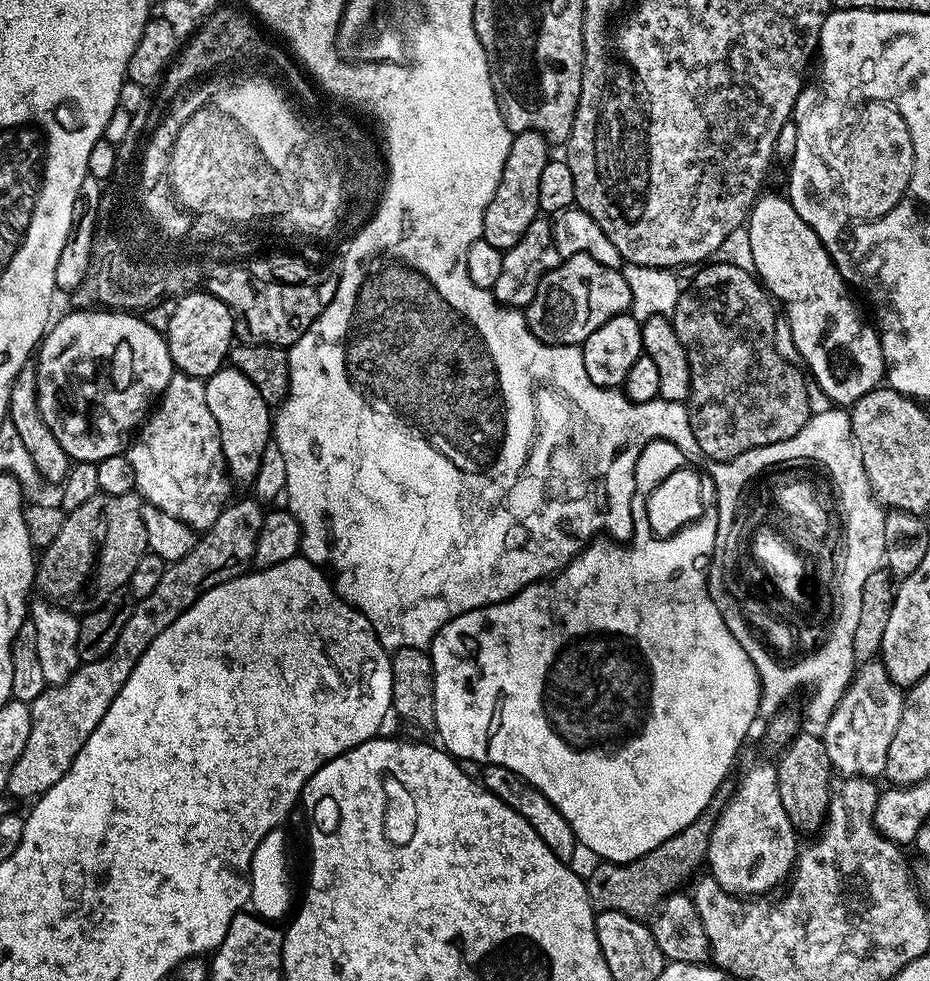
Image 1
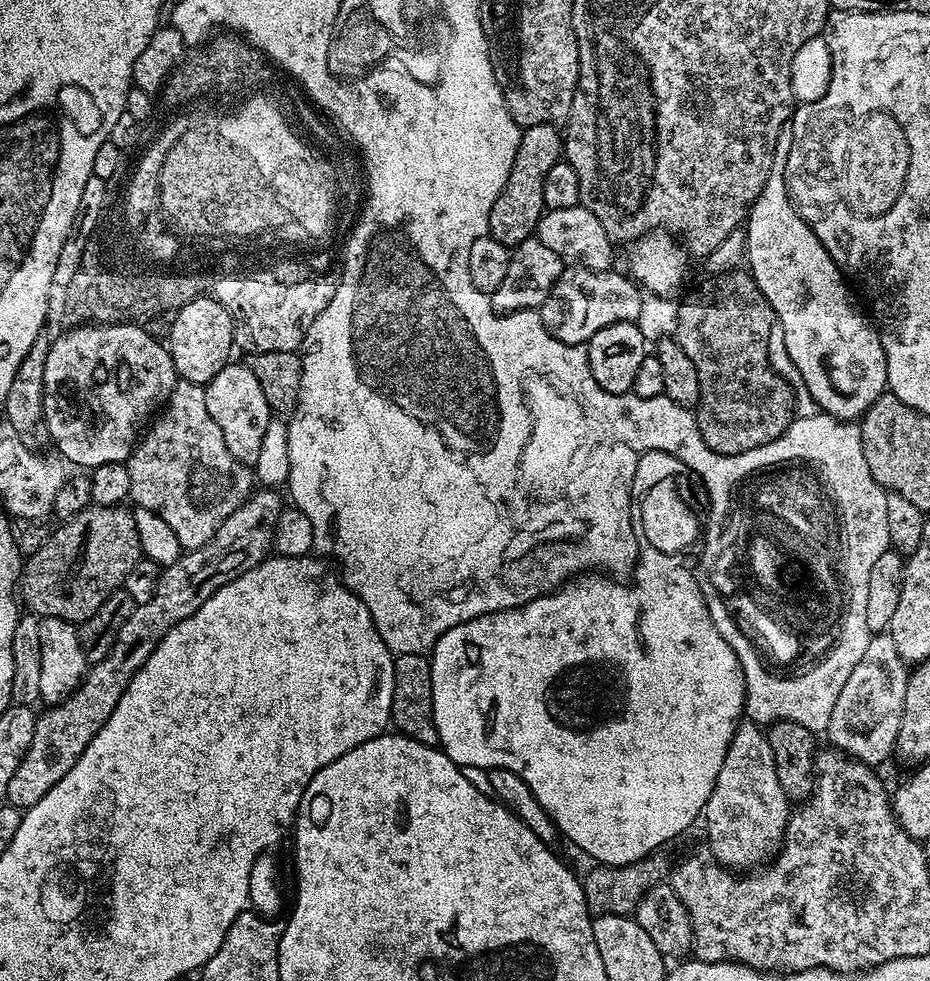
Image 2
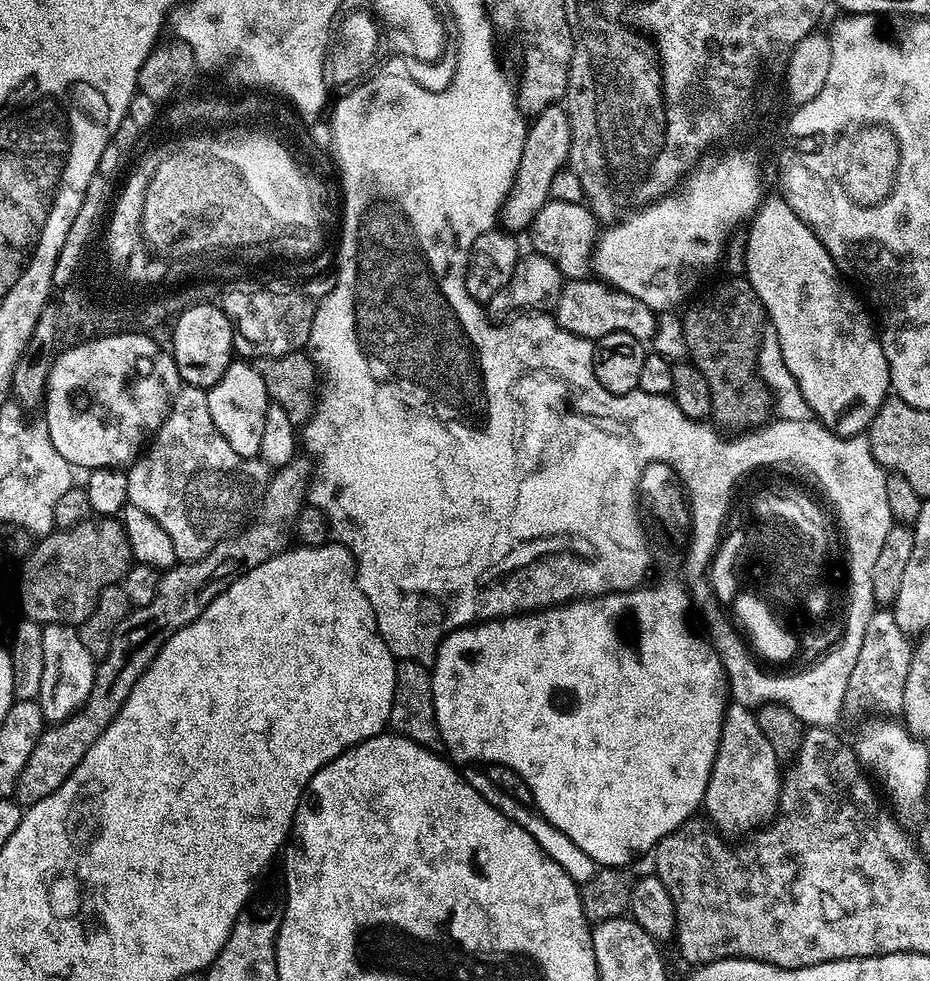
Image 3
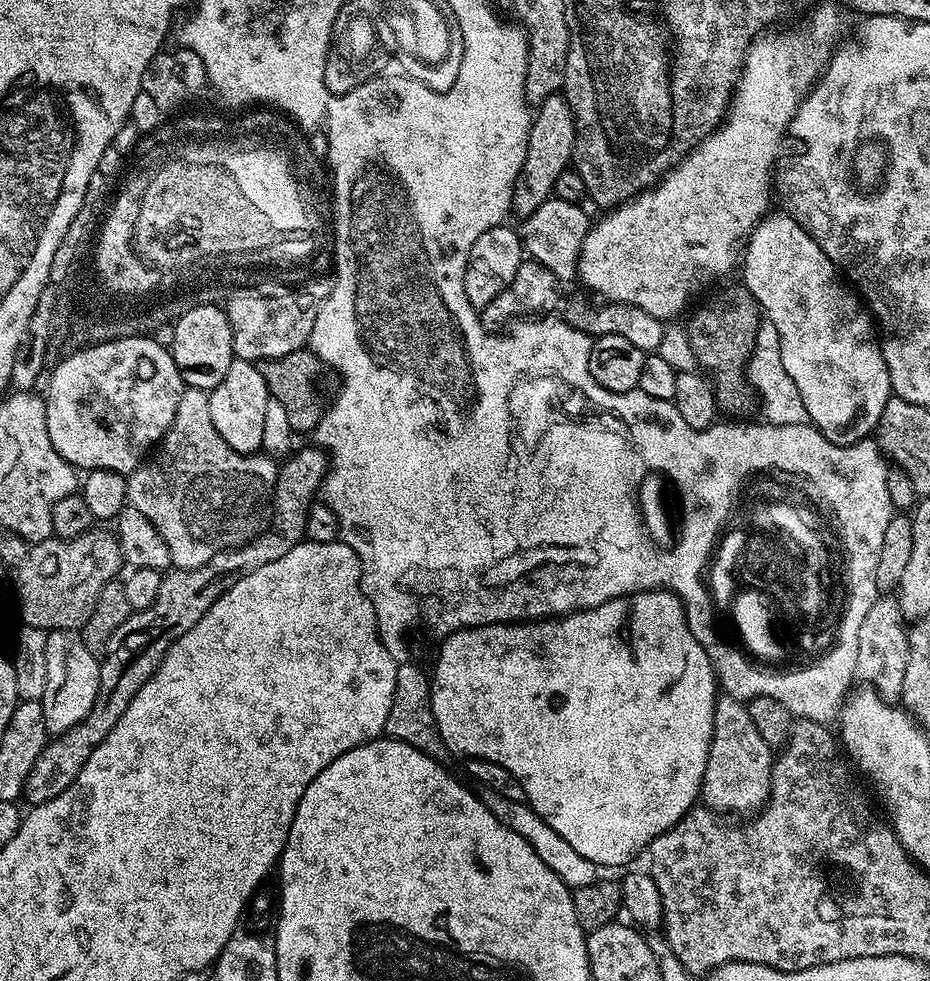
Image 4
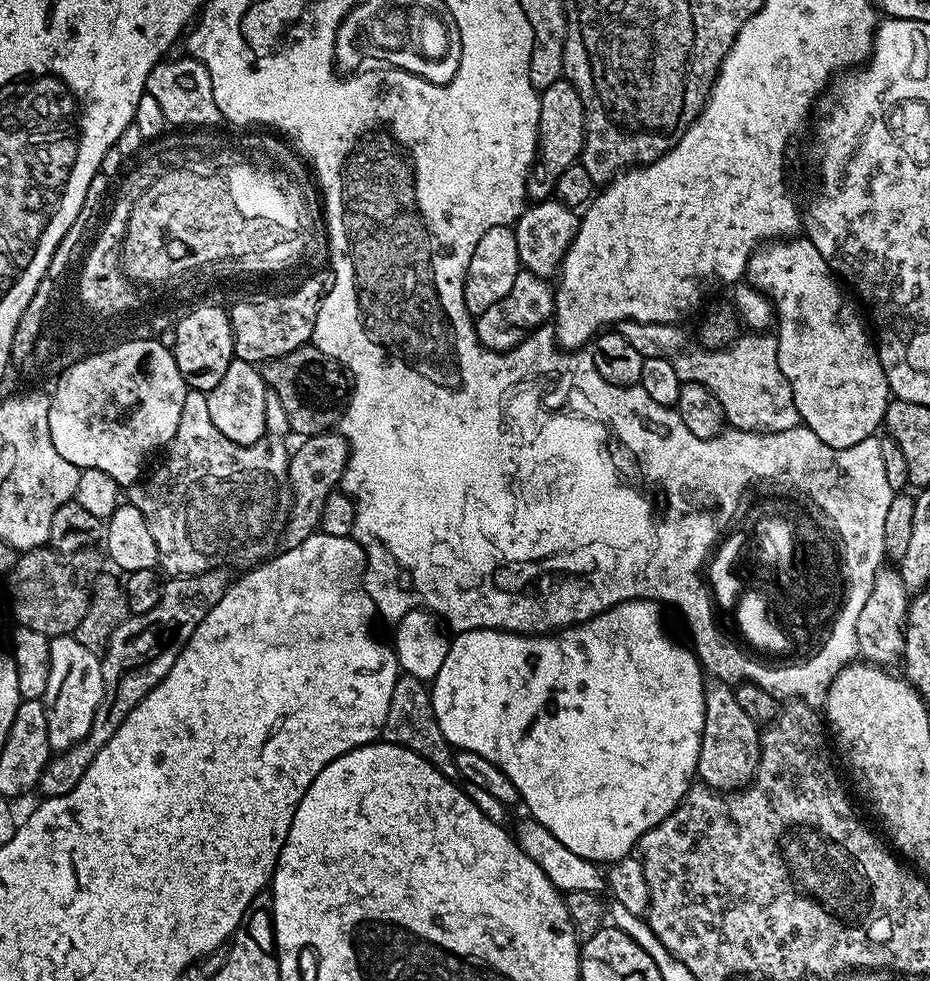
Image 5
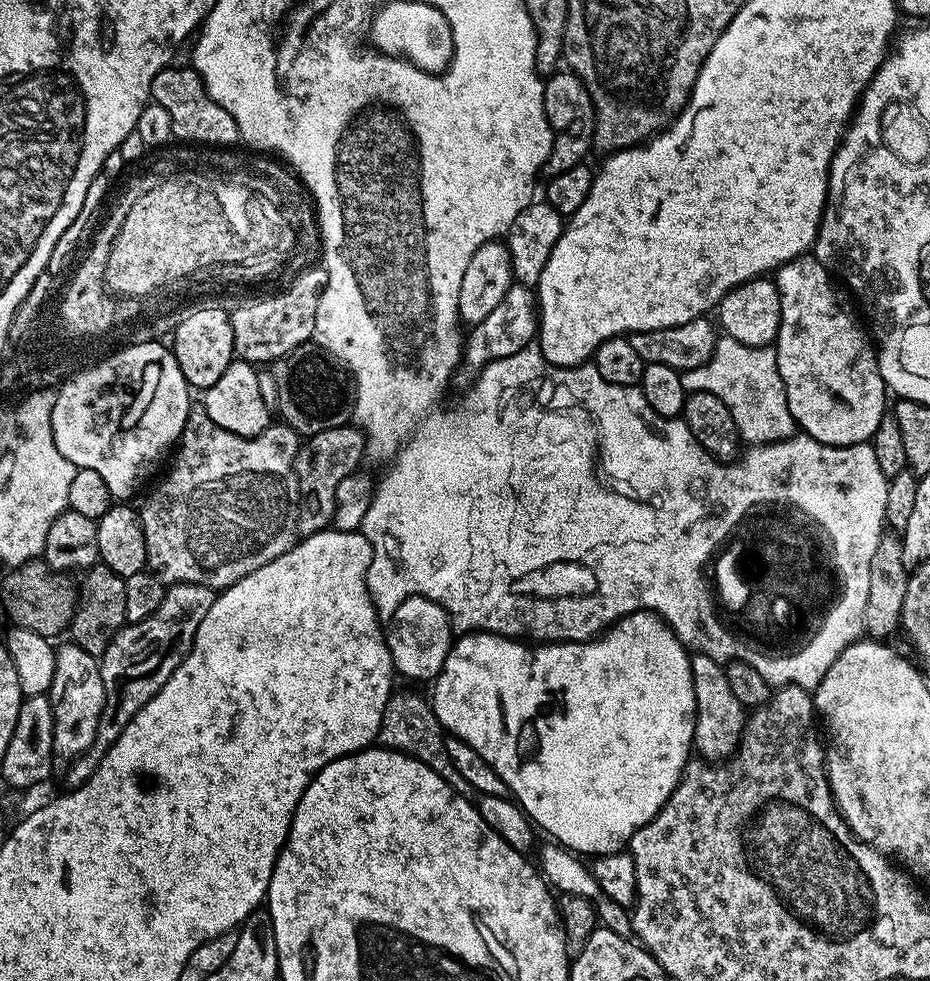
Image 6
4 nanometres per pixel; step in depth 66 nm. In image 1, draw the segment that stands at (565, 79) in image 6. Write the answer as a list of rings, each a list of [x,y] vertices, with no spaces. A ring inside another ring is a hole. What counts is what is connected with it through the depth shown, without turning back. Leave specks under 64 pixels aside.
[[[518,132],[513,135],[510,154],[506,154],[506,166],[502,170],[498,190],[494,190],[494,198],[490,198],[490,206],[486,206],[482,222],[482,239],[490,242],[490,246],[501,250],[514,247],[522,238],[522,234],[526,234],[530,222],[534,222],[541,215],[538,182],[541,181],[542,170],[546,170],[550,159],[548,148],[549,141],[544,139],[541,132]]]

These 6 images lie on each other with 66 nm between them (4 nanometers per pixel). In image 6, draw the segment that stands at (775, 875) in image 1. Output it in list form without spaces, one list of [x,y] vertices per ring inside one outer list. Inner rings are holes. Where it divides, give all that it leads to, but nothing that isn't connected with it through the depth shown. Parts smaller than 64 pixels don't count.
[[[699,654],[691,657],[692,677],[694,678],[694,698],[696,699],[696,729],[694,748],[703,759],[709,762],[723,762],[736,753],[746,723],[745,705],[734,698],[730,682],[726,682],[725,665],[714,658]]]

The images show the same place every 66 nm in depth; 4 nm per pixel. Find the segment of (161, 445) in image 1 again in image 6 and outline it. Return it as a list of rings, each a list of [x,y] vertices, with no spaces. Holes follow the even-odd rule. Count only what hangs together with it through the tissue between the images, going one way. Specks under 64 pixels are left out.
[[[194,406],[188,411],[186,426],[182,430],[178,447],[171,457],[172,469],[168,477],[149,494],[144,505],[139,505],[140,525],[146,538],[146,554],[148,555],[148,568],[155,572],[165,585],[170,584],[201,584],[213,590],[229,588],[234,582],[246,578],[246,574],[254,574],[254,570],[262,570],[274,558],[282,558],[282,554],[289,552],[298,543],[296,523],[300,513],[300,479],[296,473],[296,455],[300,453],[302,440],[295,430],[283,422],[273,423],[266,431],[257,436],[239,436],[230,434],[230,430],[222,430],[210,414],[206,414],[203,406]]]

